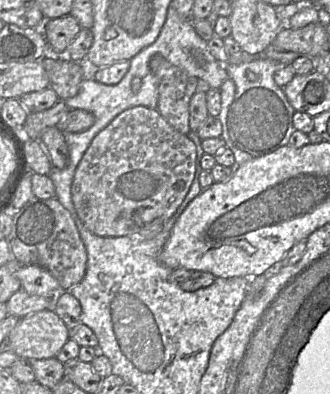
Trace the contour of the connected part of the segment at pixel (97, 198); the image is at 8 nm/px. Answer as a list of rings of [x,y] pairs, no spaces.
[[[144,106],[116,116],[92,140],[74,174],[72,202],[86,228],[101,237],[154,238],[184,200],[195,174],[196,147],[158,112]]]

